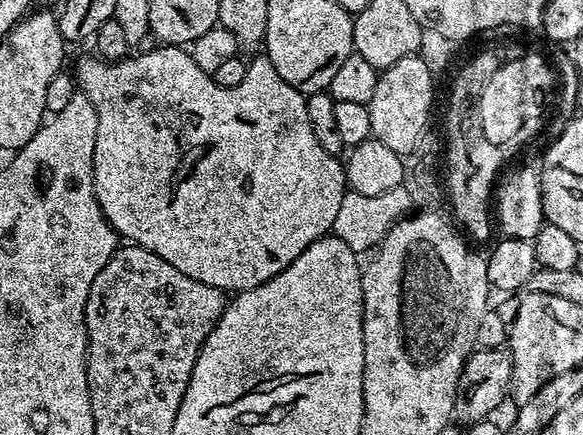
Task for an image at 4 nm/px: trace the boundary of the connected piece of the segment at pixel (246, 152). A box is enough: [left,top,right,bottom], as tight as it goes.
[78,44,349,292]

